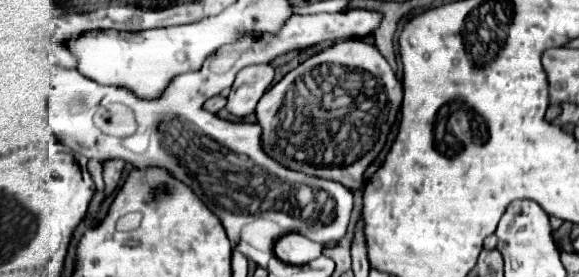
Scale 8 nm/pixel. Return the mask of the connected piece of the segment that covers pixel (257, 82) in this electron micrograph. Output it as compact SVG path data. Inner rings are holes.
M267 63L241 69L227 97L227 111L237 117L253 113L257 101L261 99L265 89L269 89L271 81L273 81L273 67Z

